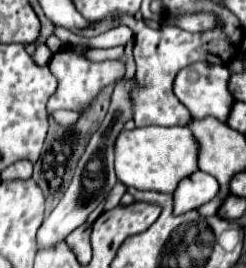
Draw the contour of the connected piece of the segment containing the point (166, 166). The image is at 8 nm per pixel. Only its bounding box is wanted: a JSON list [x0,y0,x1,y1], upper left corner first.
[115,126,197,194]

